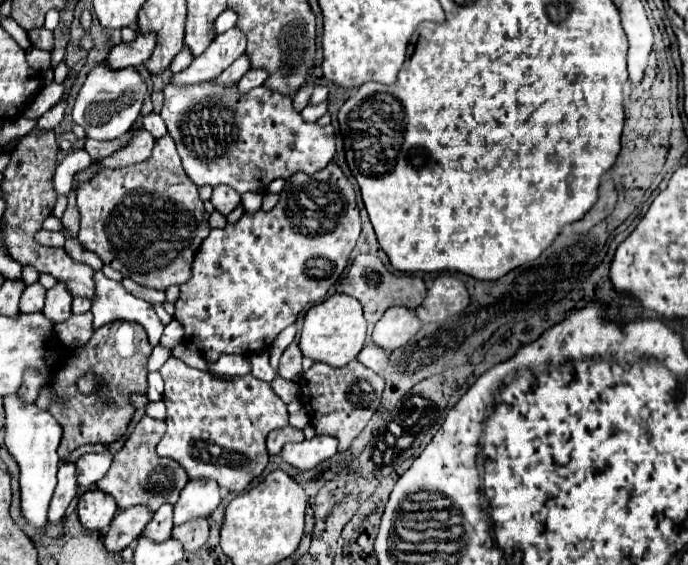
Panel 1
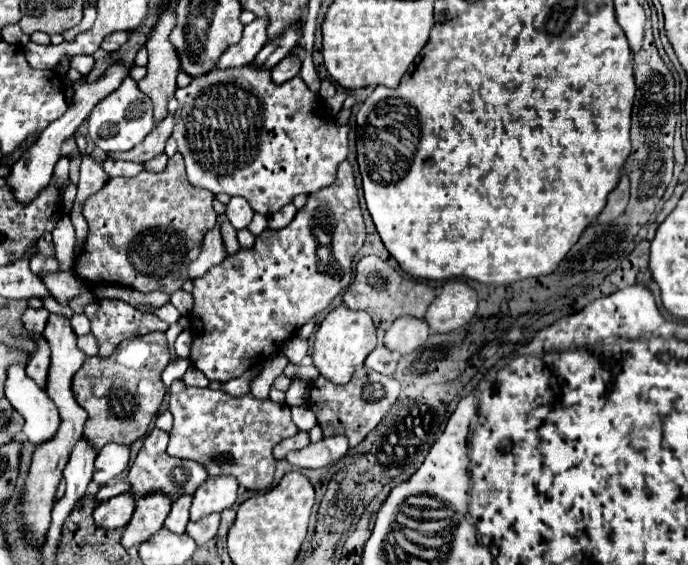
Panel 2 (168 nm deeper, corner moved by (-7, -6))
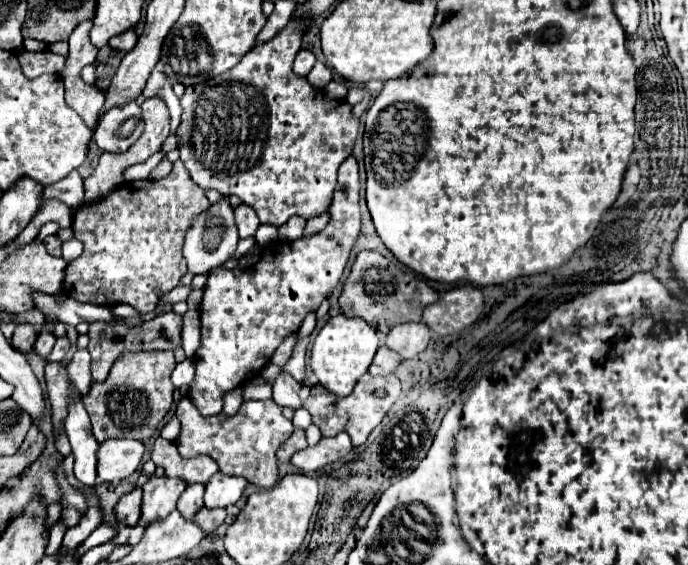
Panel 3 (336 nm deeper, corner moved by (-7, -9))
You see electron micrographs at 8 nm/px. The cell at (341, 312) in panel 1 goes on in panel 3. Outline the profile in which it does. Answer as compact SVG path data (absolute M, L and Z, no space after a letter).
M338 314L330 318L328 324L316 336L310 352L310 366L318 382L326 390L330 390L336 396L348 396L354 390L358 378L368 372L376 350L378 336L362 318L348 318L344 314Z

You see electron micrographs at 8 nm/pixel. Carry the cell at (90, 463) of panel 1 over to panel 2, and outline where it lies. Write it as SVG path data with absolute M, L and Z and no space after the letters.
M116 443L104 445L96 457L96 471L92 481L98 485L110 483L116 475L120 475L128 467L128 461L130 461L130 447Z

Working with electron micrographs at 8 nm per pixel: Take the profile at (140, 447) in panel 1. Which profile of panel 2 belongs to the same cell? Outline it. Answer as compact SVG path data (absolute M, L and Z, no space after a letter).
M154 427L146 439L144 445L138 451L136 461L130 465L126 481L130 483L130 495L134 499L140 499L144 495L150 495L152 491L160 491L162 495L168 495L170 501L176 501L180 495L194 495L194 491L200 487L202 481L206 481L206 471L200 463L194 461L184 461L184 459L174 459L166 455L166 443L168 443L168 433Z

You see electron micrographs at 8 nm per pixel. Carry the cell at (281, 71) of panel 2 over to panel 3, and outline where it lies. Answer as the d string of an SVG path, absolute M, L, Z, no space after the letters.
M300 50L296 56L296 62L294 62L294 72L300 76L306 76L312 70L314 62L316 62L316 58L310 50Z

